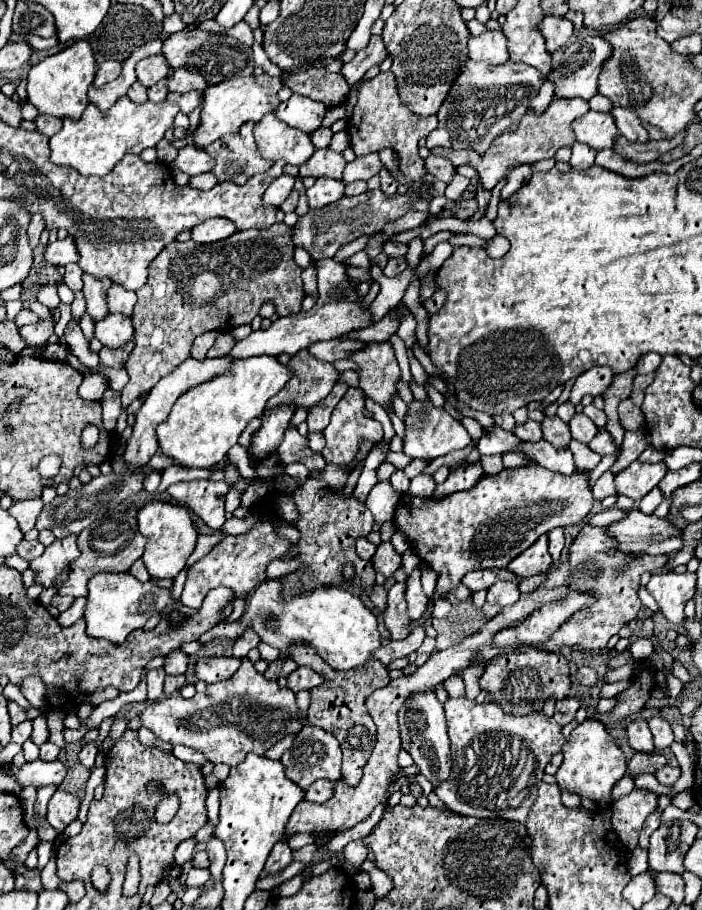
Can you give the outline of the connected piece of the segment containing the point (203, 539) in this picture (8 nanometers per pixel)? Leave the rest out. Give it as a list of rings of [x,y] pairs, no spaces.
[[[220,530],[218,532],[214,532],[214,534],[204,534],[204,536],[198,536],[198,544],[196,544],[196,550],[194,550],[194,554],[188,558],[188,566],[192,566],[194,562],[198,562],[202,556],[206,556],[210,550],[212,550],[212,546],[214,544],[218,544],[222,538],[226,538],[226,534],[222,534]]]

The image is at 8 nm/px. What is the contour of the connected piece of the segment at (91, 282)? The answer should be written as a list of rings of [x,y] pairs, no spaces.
[[[84,274],[84,298],[86,298],[86,312],[92,316],[94,322],[100,322],[106,314],[108,314],[108,306],[106,306],[106,294],[108,288],[112,286],[110,280],[96,280],[94,276]]]

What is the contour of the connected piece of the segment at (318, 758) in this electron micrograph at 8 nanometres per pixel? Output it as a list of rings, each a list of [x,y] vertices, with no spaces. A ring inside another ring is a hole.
[[[306,724],[306,726],[298,732],[292,748],[290,748],[288,752],[284,752],[284,756],[282,756],[280,760],[282,760],[284,766],[286,766],[286,776],[288,776],[292,782],[296,782],[300,788],[304,788],[304,790],[306,790],[312,782],[316,782],[318,778],[326,778],[326,780],[336,782],[336,780],[342,776],[342,774],[340,774],[342,750],[340,750],[338,740],[332,736],[332,732],[326,732],[326,730],[316,728],[316,726],[310,726],[310,724]]]

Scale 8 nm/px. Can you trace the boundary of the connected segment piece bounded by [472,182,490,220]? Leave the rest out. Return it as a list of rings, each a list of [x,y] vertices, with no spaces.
[[[478,182],[478,188],[476,188],[476,192],[478,192],[478,204],[480,204],[480,208],[478,208],[478,212],[472,216],[472,220],[478,220],[478,218],[484,214],[484,210],[486,210],[486,204],[488,204],[488,200],[490,200],[490,192],[488,192],[488,190],[484,190],[484,188],[480,186],[480,182]]]

